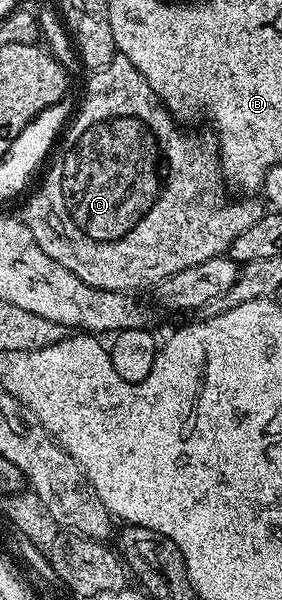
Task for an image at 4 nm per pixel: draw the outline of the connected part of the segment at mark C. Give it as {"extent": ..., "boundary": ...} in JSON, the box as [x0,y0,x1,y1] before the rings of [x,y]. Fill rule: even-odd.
{"extent":[24,54,263,292],"boundary":[[[115,54],[111,63],[89,78],[86,96],[82,103],[80,99],[76,114],[61,136],[58,160],[49,164],[50,172],[41,176],[42,184],[33,188],[34,196],[26,203],[24,222],[36,245],[52,261],[76,273],[80,281],[105,291],[129,292],[134,289],[130,287],[145,283],[157,285],[172,273],[180,273],[180,269],[223,258],[232,241],[248,225],[260,221],[263,204],[254,197],[242,197],[237,203],[222,196],[222,165],[211,144],[209,147],[204,140],[178,128],[181,126],[170,110],[158,100],[128,57]]]}

